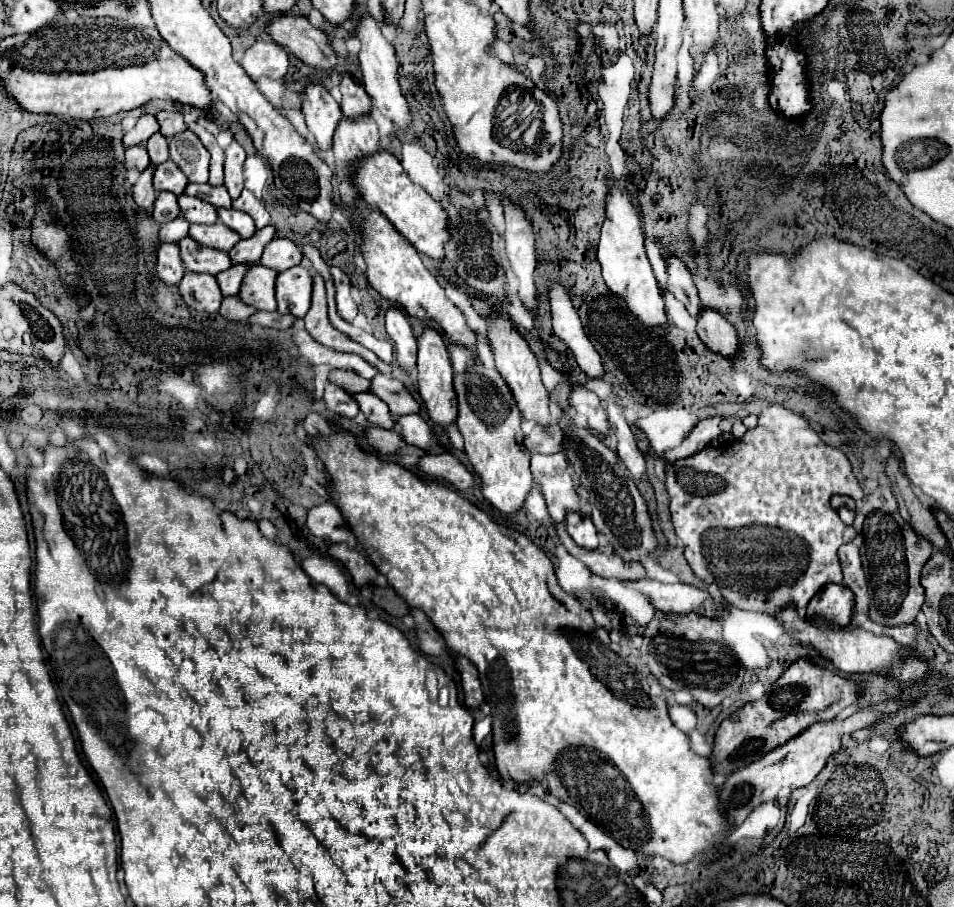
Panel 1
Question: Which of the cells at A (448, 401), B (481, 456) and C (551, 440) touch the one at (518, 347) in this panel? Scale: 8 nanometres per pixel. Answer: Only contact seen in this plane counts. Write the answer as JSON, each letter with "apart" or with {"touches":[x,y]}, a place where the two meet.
{"A":"apart","B":{"touches":[510,391]},"C":{"touches":[544,428]}}

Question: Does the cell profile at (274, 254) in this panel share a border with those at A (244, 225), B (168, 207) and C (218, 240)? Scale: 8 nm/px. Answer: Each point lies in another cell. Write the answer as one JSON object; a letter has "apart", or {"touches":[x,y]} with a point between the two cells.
{"A":"apart","B":"apart","C":"apart"}

